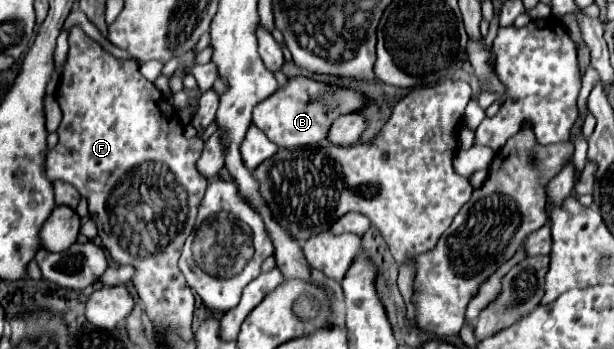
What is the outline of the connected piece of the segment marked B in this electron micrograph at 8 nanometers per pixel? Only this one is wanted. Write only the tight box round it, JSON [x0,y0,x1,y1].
[254,76,362,148]

